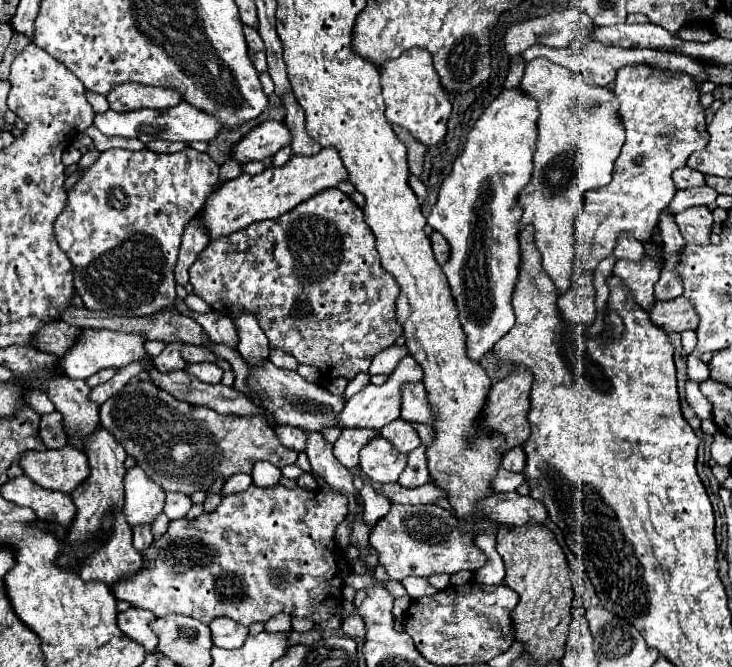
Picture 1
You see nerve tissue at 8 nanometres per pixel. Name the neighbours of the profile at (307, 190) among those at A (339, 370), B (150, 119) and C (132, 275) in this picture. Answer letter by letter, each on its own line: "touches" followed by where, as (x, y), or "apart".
A: touches (278, 216)
B: apart
C: touches (205, 201)

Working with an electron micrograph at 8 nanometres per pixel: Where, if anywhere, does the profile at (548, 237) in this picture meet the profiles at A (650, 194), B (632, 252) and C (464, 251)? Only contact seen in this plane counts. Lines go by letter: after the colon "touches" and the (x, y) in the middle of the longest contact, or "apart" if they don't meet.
A: touches (596, 188)
B: apart
C: touches (533, 153)

